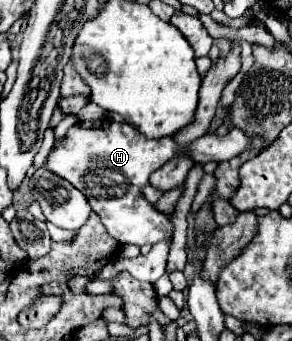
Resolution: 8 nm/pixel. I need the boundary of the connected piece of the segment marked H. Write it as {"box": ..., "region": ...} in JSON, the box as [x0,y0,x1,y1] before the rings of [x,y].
{"box":[47,123,269,247],"region":[[[75,123],[67,131],[65,139],[47,157],[47,169],[67,179],[71,185],[79,187],[83,195],[87,195],[89,205],[99,215],[113,239],[117,239],[121,245],[143,247],[153,245],[159,239],[167,239],[167,235],[173,231],[171,215],[159,215],[159,211],[155,211],[141,193],[153,171],[161,169],[179,153],[191,155],[195,163],[219,163],[243,153],[249,145],[255,149],[269,147],[269,143],[263,139],[247,139],[247,135],[243,135],[243,131],[237,127],[223,137],[203,135],[187,147],[179,147],[179,143],[171,137],[145,139],[145,135],[139,135],[139,131],[127,123],[107,123],[103,127],[87,127],[83,123]]]}

